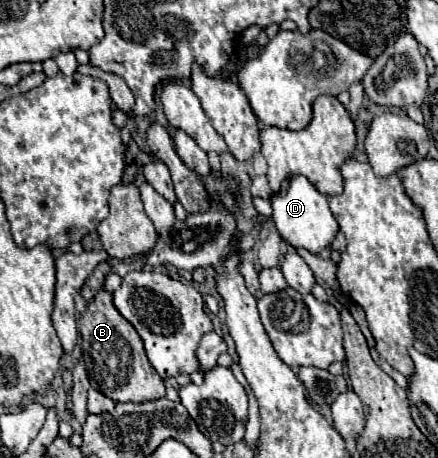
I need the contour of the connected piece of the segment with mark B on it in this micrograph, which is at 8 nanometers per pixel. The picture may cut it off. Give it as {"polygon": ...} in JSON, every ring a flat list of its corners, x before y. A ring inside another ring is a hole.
{"polygon":[[99,289,93,301,81,313,81,351,87,369,87,377,93,389,99,389,103,395,117,403,145,403,165,397,163,379,147,361,143,341,135,327,115,309,113,295,107,289]]}

